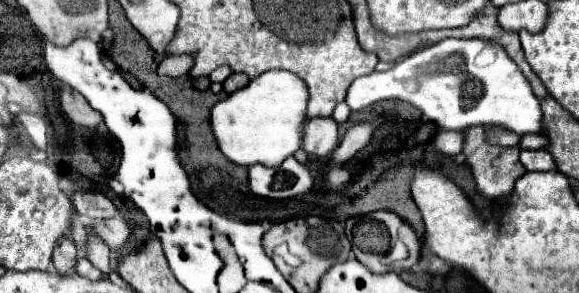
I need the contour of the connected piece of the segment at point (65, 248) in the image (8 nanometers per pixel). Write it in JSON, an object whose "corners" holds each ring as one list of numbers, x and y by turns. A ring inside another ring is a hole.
{"corners":[[64,238,56,250,54,250,54,266,60,274,74,274,74,262,76,262,78,250,70,238]]}

